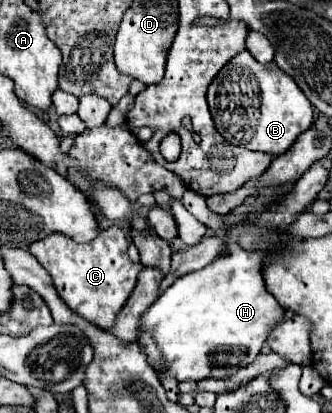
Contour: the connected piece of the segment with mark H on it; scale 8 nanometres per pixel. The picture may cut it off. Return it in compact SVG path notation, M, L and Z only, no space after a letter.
M228 238L232 252L224 260L184 274L142 312L140 330L148 330L164 358L160 376L170 376L178 382L228 378L256 360L270 328L282 322L284 314L284 308L264 288L260 276L268 242L258 246L258 250L248 252Z

